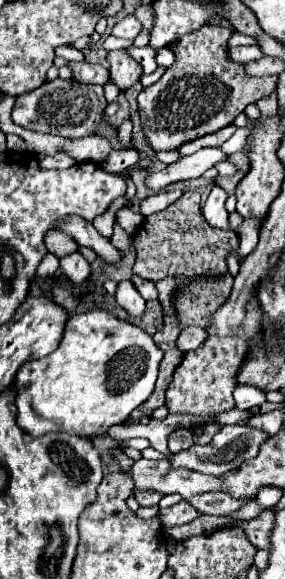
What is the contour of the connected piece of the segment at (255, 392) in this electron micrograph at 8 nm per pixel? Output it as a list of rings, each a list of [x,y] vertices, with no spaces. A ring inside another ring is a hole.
[[[239,384],[235,388],[235,402],[239,410],[249,410],[255,406],[261,406],[265,402],[265,390],[259,390],[257,386]]]

